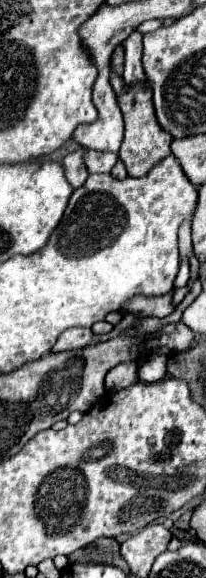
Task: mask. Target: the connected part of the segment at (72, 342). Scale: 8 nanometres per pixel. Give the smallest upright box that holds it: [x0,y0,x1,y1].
[52,327,92,351]

